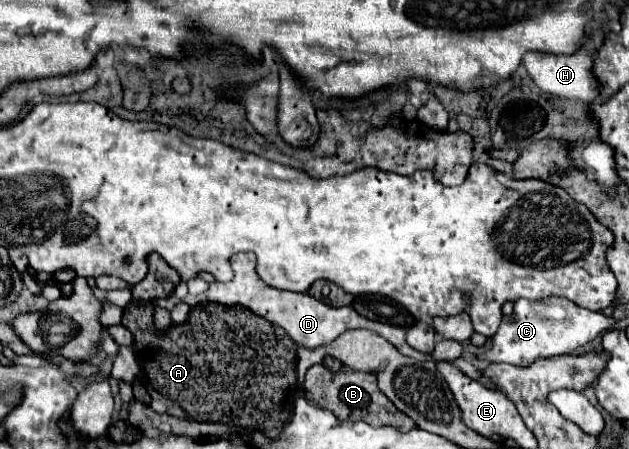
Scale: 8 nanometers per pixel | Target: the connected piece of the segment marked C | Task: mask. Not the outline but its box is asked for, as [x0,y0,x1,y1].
[485,297,613,365]

